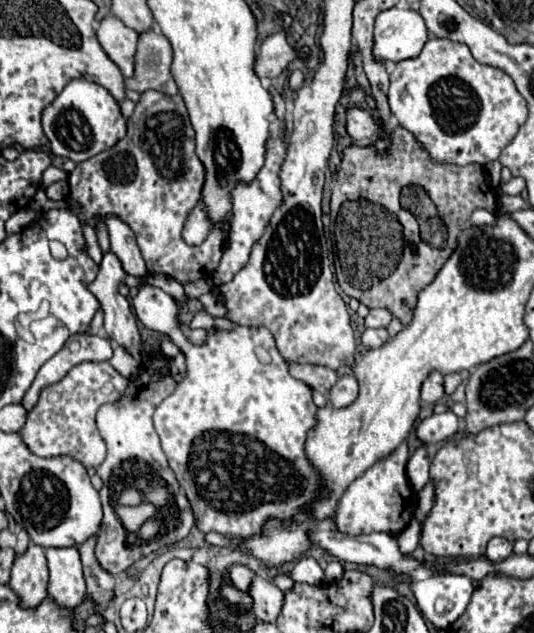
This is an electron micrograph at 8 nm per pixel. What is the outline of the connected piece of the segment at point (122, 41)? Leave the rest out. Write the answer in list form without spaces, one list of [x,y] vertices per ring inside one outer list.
[[[105,16],[97,26],[97,40],[105,54],[121,68],[123,76],[131,76],[131,56],[135,56],[137,32],[133,28],[127,28],[119,18]]]

